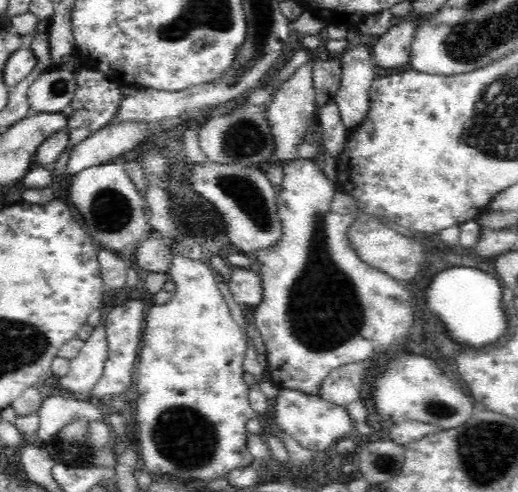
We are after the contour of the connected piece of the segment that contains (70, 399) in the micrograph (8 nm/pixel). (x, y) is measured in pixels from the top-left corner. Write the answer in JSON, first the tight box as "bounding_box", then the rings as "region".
{"bounding_box":[36,392,102,442],"region":[[[46,392],[45,399],[38,409],[38,434],[36,439],[40,442],[54,442],[58,440],[58,434],[70,424],[70,421],[74,419],[88,419],[100,420],[102,418],[102,410],[98,406],[94,406],[86,399],[86,397],[74,397],[74,396],[53,396]]]}

